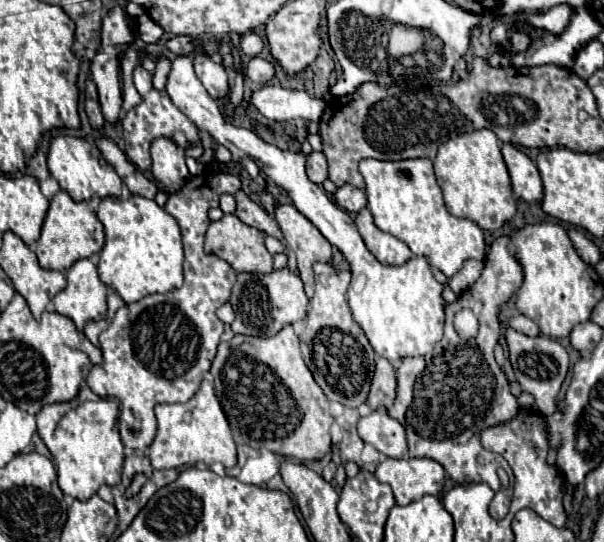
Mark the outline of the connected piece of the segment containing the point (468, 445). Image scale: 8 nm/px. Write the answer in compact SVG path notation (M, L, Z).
M499 237L493 241L489 255L485 259L485 269L483 269L481 277L467 291L463 291L457 299L463 307L473 309L475 315L479 317L479 335L469 341L459 339L453 329L455 311L451 311L451 305L449 305L447 317L445 317L445 335L439 341L439 345L435 347L435 351L431 353L431 359L427 361L427 357L409 357L409 359L403 359L401 365L395 369L397 397L395 397L393 407L389 409L389 415L393 419L397 419L407 433L409 457L429 457L429 459L441 463L453 481L457 481L457 483L469 483L469 481L481 483L483 481L495 491L495 497L489 505L489 515L493 519L503 519L509 511L511 497L513 497L513 473L511 473L511 469L503 467L503 459L499 455L489 453L479 445L479 433L485 427L507 423L519 413L519 405L517 405L515 395L511 393L509 381L493 357L493 347L499 341L499 329L501 329L499 321L497 321L499 307L503 303L507 303L509 297L523 283L523 269L519 269L519 261L515 261L515 257L509 255L507 241L509 241L509 237Z

